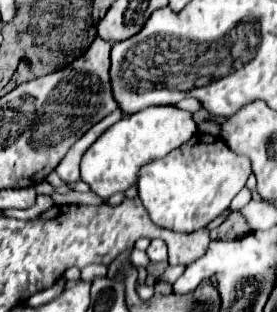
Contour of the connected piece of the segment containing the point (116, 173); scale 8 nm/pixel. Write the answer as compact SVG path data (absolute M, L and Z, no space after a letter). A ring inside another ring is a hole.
M148 107L134 115L124 117L114 123L104 135L100 135L94 145L82 155L80 163L80 179L90 185L98 197L108 199L114 193L126 191L136 183L136 173L148 165L170 153L172 149L186 143L198 131L192 115L188 111L180 111L176 107Z

